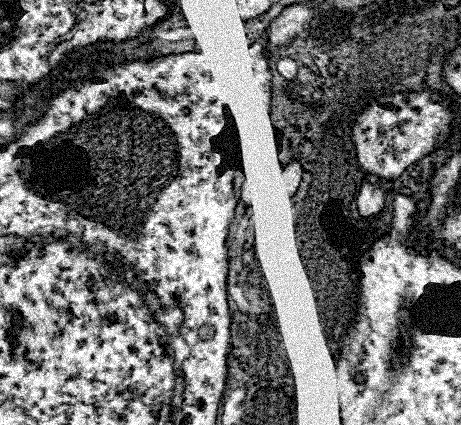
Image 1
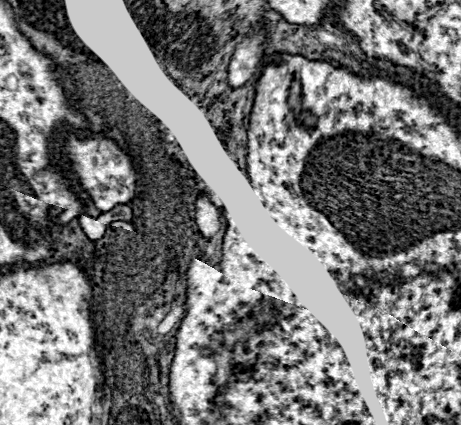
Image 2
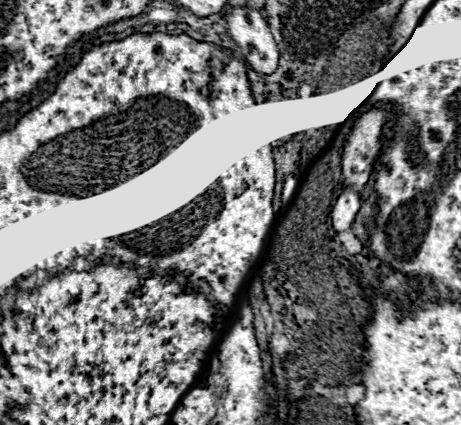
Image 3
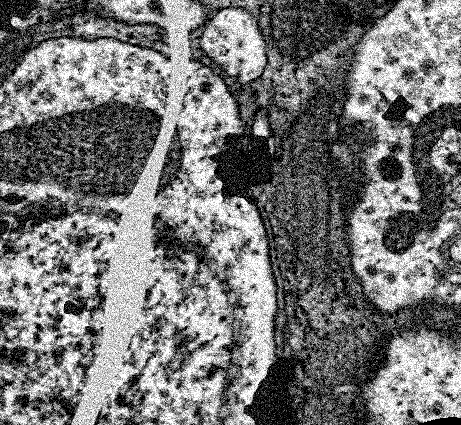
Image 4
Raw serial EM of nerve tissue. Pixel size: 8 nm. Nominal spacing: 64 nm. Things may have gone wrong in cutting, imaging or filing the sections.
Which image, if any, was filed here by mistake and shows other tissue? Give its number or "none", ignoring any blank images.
none

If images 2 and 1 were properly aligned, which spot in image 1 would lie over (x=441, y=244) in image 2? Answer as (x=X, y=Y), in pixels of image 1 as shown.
(x=53, y=208)

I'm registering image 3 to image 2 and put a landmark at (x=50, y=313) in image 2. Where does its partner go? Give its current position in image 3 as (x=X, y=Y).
(x=402, y=320)

